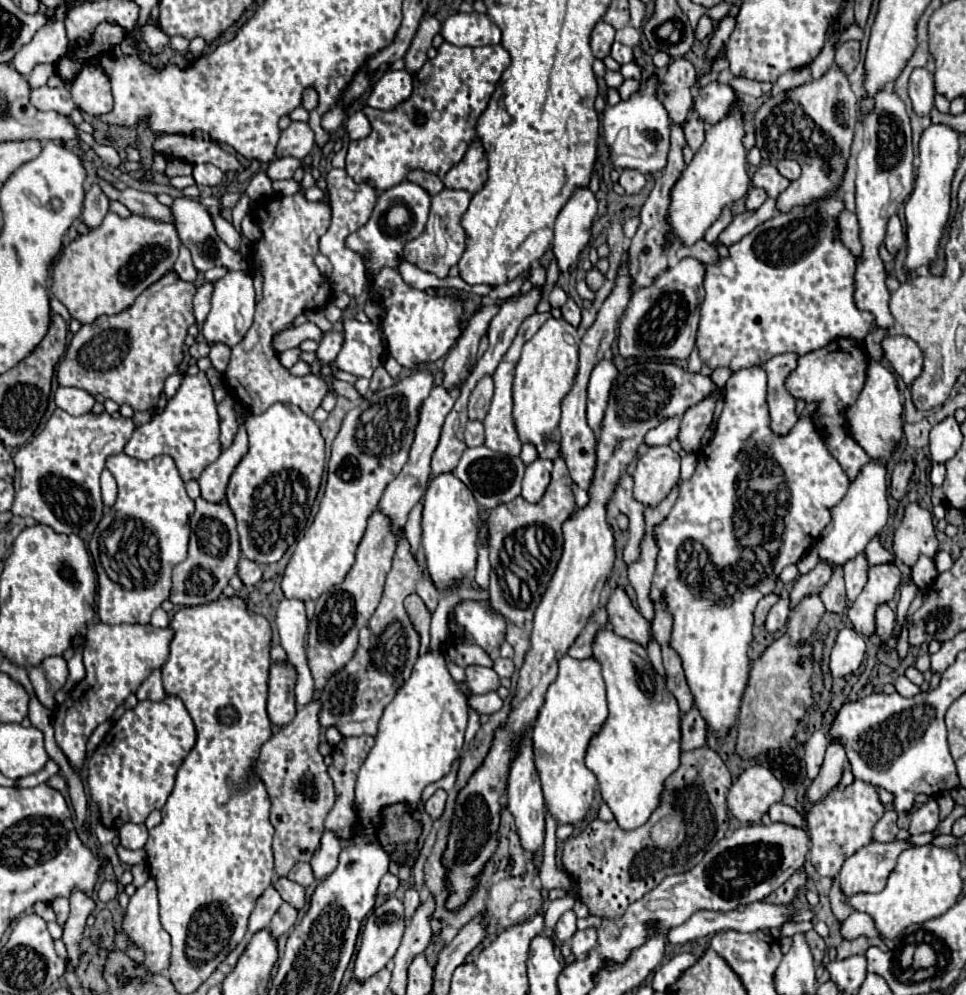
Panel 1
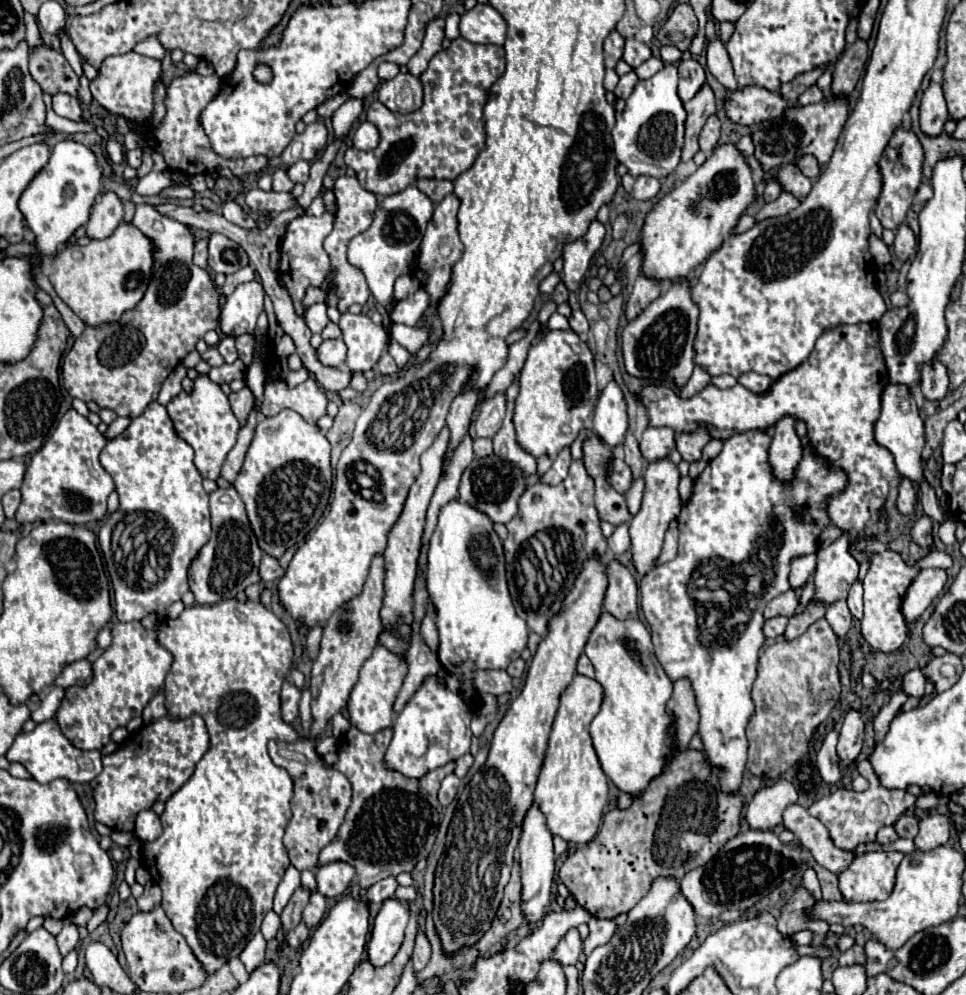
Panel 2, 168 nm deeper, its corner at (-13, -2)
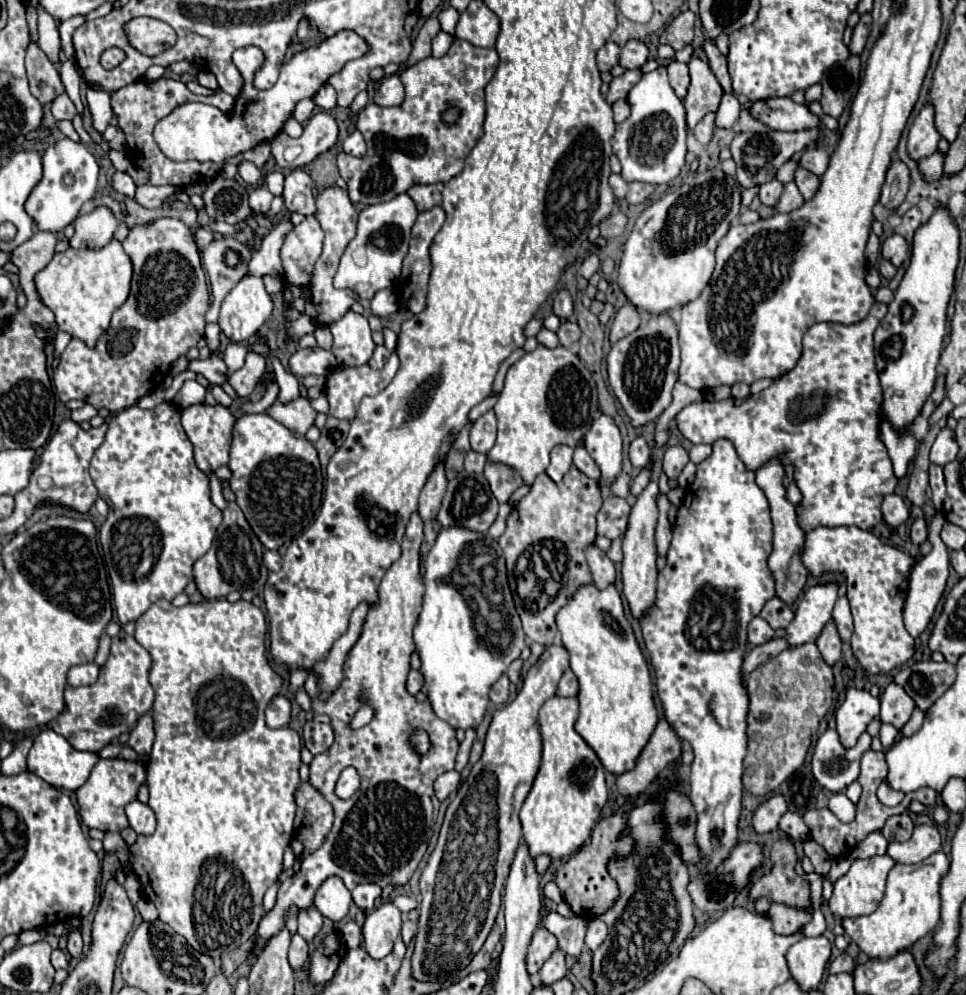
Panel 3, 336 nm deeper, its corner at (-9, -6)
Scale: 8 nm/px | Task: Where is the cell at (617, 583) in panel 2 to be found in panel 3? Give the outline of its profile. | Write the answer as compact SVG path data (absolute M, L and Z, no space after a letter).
M588 546L588 566L590 566L590 572L592 572L592 580L596 584L596 588L604 590L608 588L610 584L616 582L616 568L614 568L614 562L596 546Z

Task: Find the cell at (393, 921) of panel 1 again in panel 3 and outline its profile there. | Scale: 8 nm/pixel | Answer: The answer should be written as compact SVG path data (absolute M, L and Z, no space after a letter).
M392 902L380 904L372 914L366 916L362 934L364 934L364 948L370 958L380 960L392 952L396 938L400 936L402 914Z

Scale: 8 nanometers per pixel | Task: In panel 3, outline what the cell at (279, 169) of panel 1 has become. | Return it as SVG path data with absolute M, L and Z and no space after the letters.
M296 168L286 176L284 184L284 204L290 212L300 212L304 216L316 214L315 197L312 193L312 180L302 170Z

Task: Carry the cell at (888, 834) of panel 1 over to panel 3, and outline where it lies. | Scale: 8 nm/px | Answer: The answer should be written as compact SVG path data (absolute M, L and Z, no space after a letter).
M872 832L852 850L852 856L854 858L870 858L876 854L886 854L886 848L888 848L888 840L880 832Z

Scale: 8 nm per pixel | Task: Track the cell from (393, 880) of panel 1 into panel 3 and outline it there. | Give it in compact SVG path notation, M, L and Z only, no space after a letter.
M360 884L352 890L354 904L364 910L372 910L376 906L380 894L382 894L382 888L378 884Z

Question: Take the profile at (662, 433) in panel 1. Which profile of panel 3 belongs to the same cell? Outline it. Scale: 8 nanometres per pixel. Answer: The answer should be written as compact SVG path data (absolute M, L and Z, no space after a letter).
M638 436L634 444L630 444L630 462L634 468L644 468L652 458L652 442L644 436Z

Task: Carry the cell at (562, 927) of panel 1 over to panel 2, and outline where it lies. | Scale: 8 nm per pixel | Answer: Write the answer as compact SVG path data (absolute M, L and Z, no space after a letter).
M572 928L562 940L560 944L556 946L552 958L556 962L560 962L562 966L568 966L568 964L576 964L578 962L578 956L582 952L582 940L580 940L580 934L576 928Z

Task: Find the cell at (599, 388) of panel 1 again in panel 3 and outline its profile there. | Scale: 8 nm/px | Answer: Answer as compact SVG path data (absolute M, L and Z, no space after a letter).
M600 414L590 426L584 446L602 470L604 480L600 480L600 484L614 482L622 468L622 434L614 418Z

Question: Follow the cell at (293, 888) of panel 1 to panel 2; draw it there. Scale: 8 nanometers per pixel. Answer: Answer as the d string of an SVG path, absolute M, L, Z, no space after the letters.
M314 892L314 894L310 896L310 902L306 904L306 908L304 908L304 912L302 912L302 922L304 922L308 928L316 928L316 926L320 924L320 920L322 920L324 912L326 912L326 898L324 898L322 894Z

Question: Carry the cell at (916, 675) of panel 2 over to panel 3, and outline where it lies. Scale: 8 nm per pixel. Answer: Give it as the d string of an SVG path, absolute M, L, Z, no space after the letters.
M896 682L888 684L888 688L880 696L880 700L882 700L882 710L880 710L882 722L888 722L888 724L896 726L898 730L910 720L910 714L916 706L914 700L908 696L908 692Z

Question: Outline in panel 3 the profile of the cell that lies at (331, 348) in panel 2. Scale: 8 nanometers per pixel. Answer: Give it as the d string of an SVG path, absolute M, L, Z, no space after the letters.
M320 346L302 350L298 348L296 354L290 358L290 372L296 376L308 376L308 374L328 374L336 370L338 362L336 356L330 350L324 350Z

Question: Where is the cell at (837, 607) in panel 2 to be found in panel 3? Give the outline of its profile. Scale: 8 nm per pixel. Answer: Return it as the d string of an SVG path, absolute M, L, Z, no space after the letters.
M830 620L824 630L820 632L820 636L816 638L816 644L826 660L826 664L834 664L838 658L840 658L840 648L842 648L842 640L840 640L840 634L836 630L836 624L834 620Z

